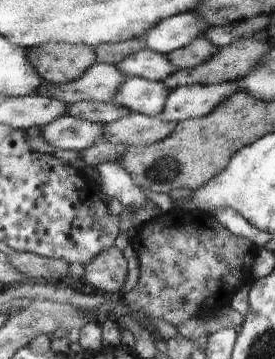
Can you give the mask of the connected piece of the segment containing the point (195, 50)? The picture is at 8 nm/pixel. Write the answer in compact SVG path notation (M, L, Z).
M199 36L189 46L167 53L167 58L171 58L171 62L177 64L177 69L197 68L197 66L203 66L205 62L211 61L219 49L205 36Z

